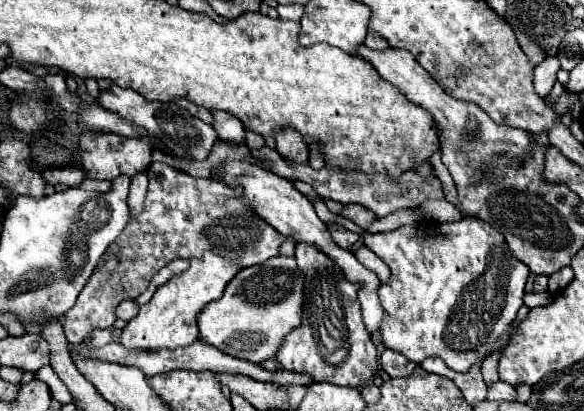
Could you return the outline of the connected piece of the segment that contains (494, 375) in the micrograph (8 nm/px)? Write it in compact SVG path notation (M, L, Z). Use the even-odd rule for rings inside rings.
M494 352L494 354L490 354L484 362L482 362L482 376L484 376L484 382L490 386L490 384L494 384L494 380L498 380L498 356L500 356L500 352Z

